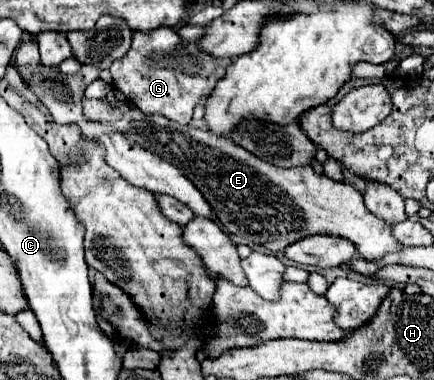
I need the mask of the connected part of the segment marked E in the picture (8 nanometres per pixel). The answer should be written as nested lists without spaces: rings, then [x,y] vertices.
[[[82,95],[82,109],[88,121],[108,125],[136,141],[136,145],[176,165],[212,205],[218,221],[232,235],[234,243],[262,245],[276,253],[298,239],[324,233],[348,237],[364,259],[378,259],[400,247],[392,237],[392,225],[372,215],[354,187],[320,175],[310,165],[292,169],[276,167],[248,153],[228,137],[168,121],[168,117],[160,117],[160,113],[140,113],[140,109],[128,103],[112,109],[104,99],[88,99]]]

